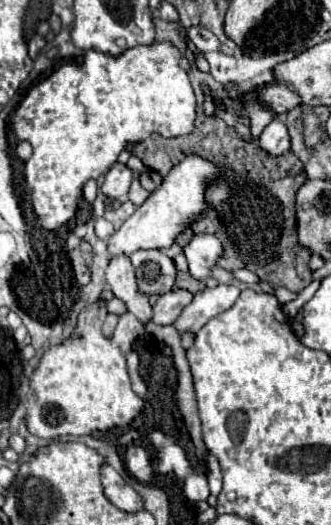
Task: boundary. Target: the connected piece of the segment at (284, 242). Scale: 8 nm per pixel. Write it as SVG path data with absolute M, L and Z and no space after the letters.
M200 104L190 134L178 138L154 134L138 144L128 144L126 148L162 178L190 154L198 154L218 166L220 178L210 180L206 186L208 212L202 218L194 218L190 224L192 232L208 232L222 242L224 250L218 258L218 266L224 270L248 268L274 290L288 288L290 292L302 292L312 282L312 270L308 268L310 252L296 242L294 216L294 194L306 182L306 172L304 164L292 152L268 156L256 142L242 140L234 128L218 116L206 116Z

